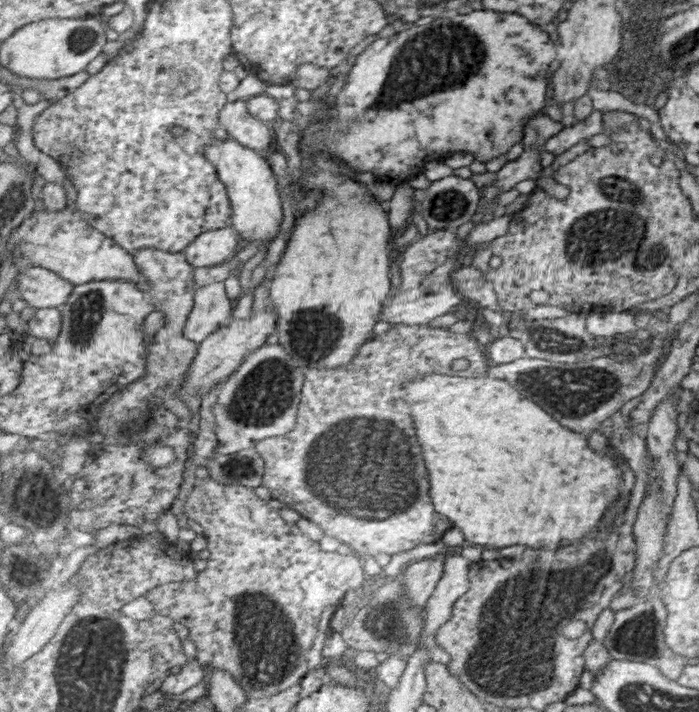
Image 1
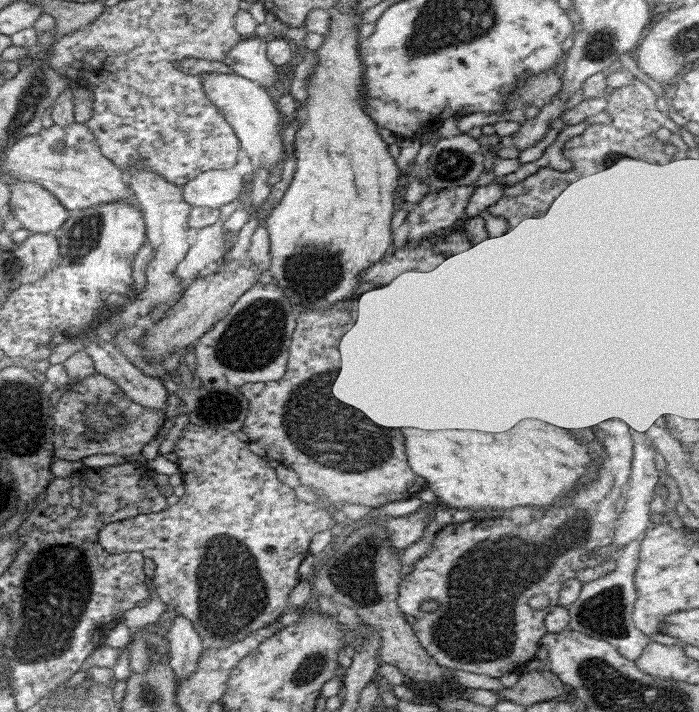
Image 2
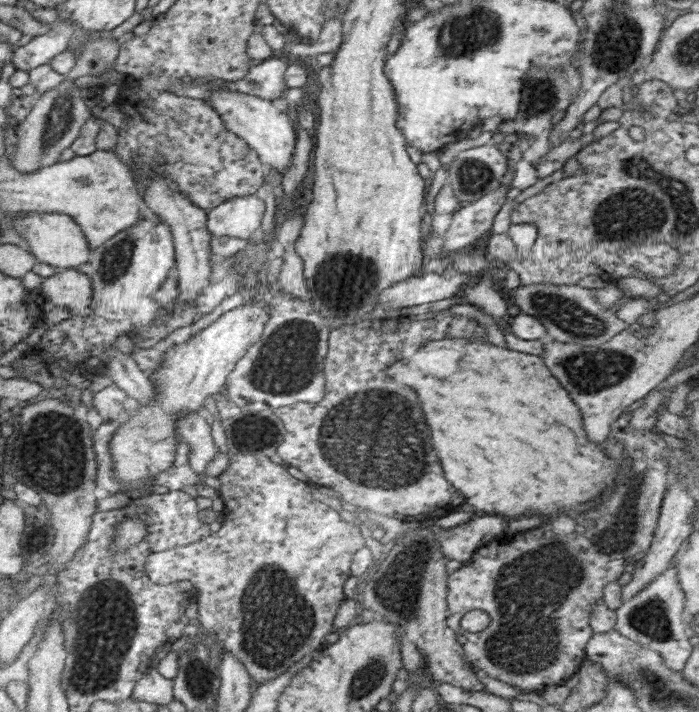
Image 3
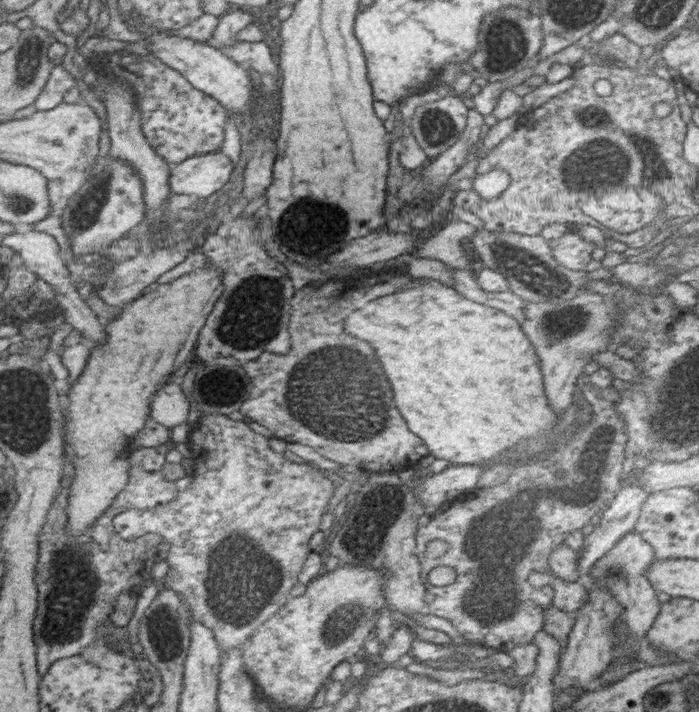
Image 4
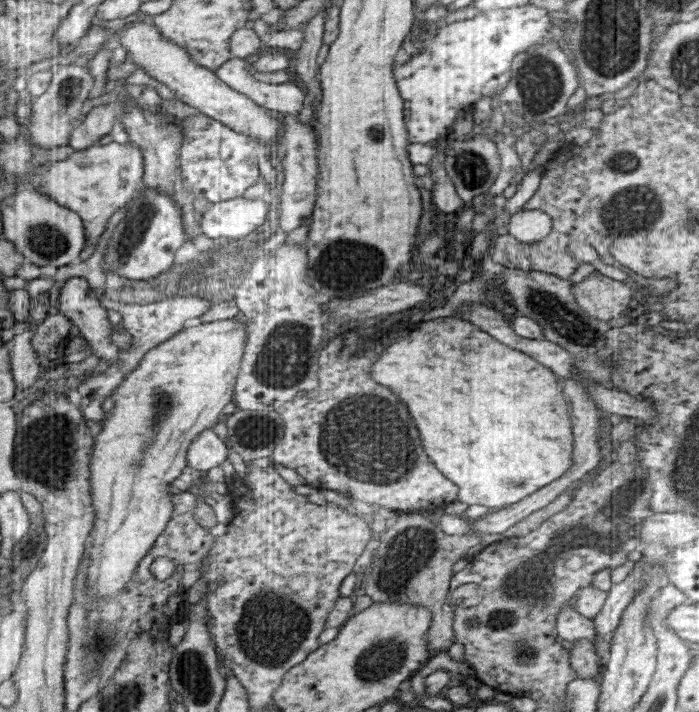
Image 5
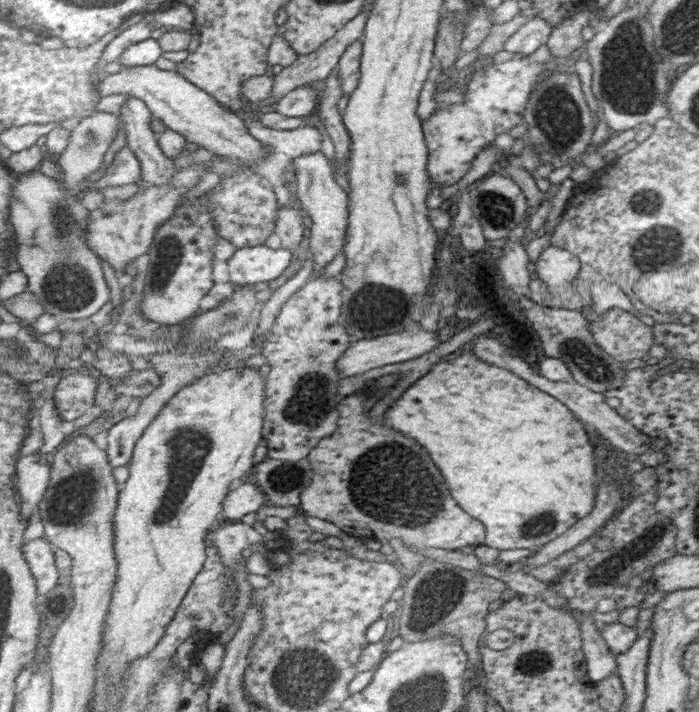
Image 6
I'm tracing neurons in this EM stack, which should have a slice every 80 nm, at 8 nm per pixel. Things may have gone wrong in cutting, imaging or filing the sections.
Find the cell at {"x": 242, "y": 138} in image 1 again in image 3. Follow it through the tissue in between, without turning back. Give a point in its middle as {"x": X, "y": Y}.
{"x": 267, "y": 79}

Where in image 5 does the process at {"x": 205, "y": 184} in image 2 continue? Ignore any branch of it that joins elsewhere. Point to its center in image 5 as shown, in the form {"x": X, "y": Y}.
{"x": 238, "y": 218}

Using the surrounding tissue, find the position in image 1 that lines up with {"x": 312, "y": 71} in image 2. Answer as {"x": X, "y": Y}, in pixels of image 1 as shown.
{"x": 297, "y": 123}

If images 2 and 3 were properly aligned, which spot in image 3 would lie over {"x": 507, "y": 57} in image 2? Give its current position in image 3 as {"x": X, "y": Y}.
{"x": 526, "y": 68}

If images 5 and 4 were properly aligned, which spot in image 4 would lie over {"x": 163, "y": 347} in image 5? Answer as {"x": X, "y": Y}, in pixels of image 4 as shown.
{"x": 129, "y": 303}

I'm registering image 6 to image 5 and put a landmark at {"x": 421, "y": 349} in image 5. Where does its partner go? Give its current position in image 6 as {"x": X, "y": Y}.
{"x": 448, "y": 393}

